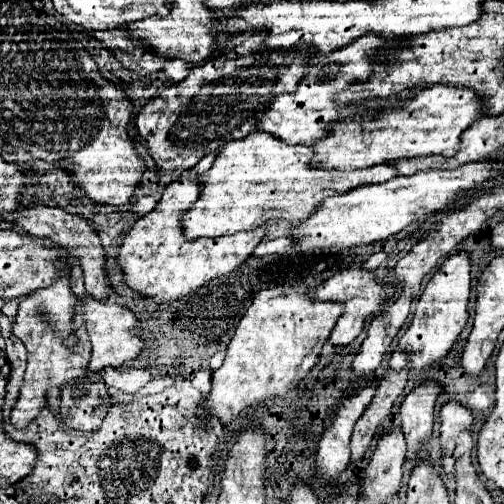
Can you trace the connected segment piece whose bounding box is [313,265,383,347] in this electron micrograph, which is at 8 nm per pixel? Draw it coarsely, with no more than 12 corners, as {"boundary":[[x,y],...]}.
{"boundary":[[353,265],[315,289],[345,307],[329,341],[349,345],[375,314],[382,284]]}

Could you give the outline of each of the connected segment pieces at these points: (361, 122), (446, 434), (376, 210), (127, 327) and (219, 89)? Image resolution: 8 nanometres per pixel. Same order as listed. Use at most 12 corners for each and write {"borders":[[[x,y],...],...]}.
{"borders":[[[431,85],[379,115],[335,121],[315,167],[453,157],[483,99]],[[457,401],[443,405],[441,447],[447,455],[459,433],[471,427],[469,409]],[[483,159],[327,197],[291,233],[303,253],[403,231],[501,171]],[[87,301],[75,325],[87,325],[89,371],[121,367],[145,347],[131,333],[137,317],[117,305]],[[221,55],[135,117],[161,175],[255,131],[309,69]]]}

